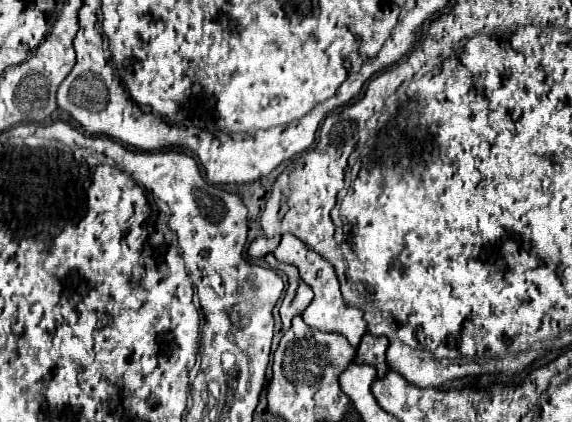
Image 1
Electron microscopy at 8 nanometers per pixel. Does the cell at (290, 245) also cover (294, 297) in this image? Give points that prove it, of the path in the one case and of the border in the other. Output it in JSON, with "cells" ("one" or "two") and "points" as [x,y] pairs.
{"cells":"two","points":[[273,253],[279,261],[290,263],[297,267],[303,281],[313,290],[313,300],[307,305],[301,316]]}

